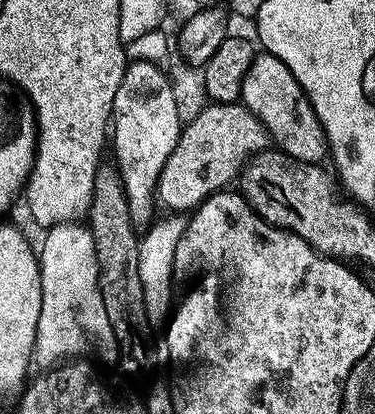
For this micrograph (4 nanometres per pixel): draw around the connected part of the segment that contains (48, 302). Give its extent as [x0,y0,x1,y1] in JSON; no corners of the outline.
[32,221,109,371]

